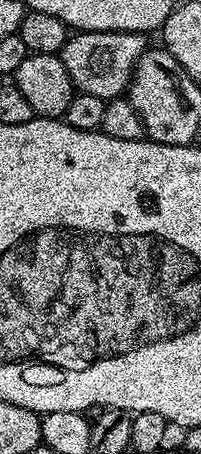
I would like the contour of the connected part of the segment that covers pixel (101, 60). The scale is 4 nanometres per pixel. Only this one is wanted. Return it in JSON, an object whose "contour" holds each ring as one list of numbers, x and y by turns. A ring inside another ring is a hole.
{"contour":[[82,32,69,35,68,40,59,52,62,66,66,66,66,74,70,74,70,82,76,92,94,94,94,98,102,98,105,102,121,97,132,79,133,70,143,52,147,51,147,37,141,32]]}

